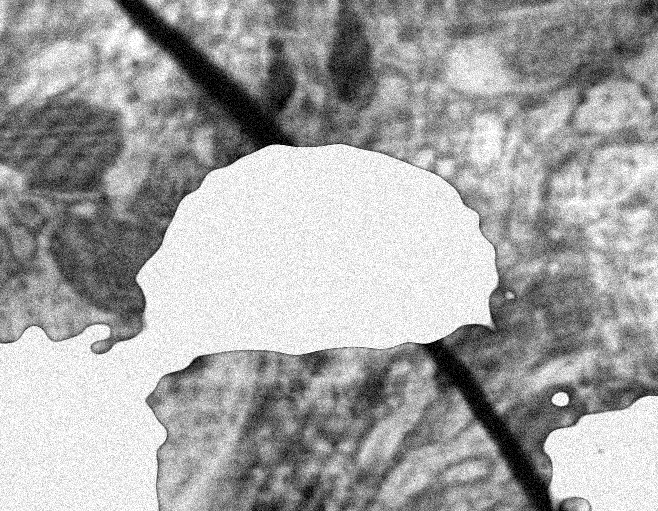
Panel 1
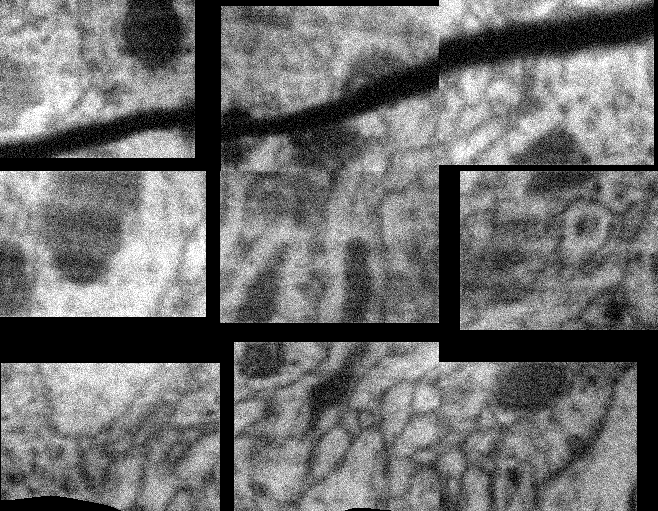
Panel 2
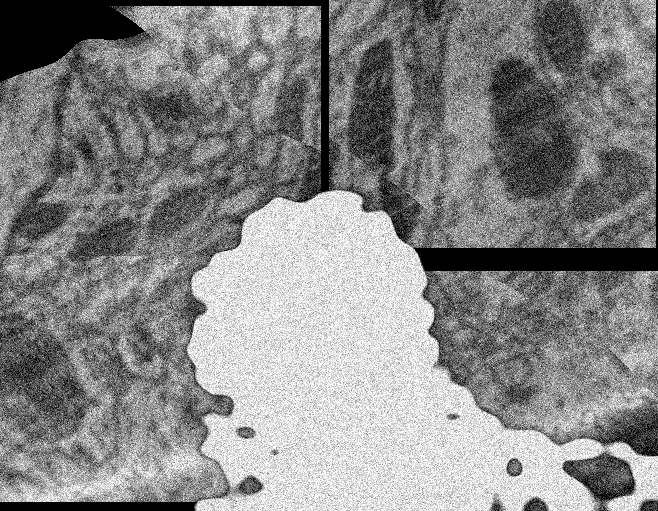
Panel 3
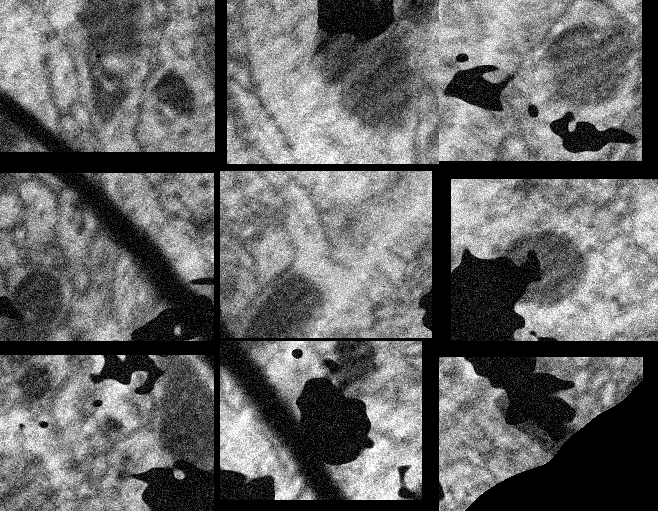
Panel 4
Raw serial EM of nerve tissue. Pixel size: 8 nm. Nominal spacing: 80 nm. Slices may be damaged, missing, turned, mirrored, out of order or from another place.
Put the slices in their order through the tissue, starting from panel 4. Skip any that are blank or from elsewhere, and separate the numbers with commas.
4, 2, 3, 1

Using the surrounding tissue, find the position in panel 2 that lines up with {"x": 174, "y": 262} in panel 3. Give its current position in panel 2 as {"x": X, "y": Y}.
{"x": 515, "y": 282}

